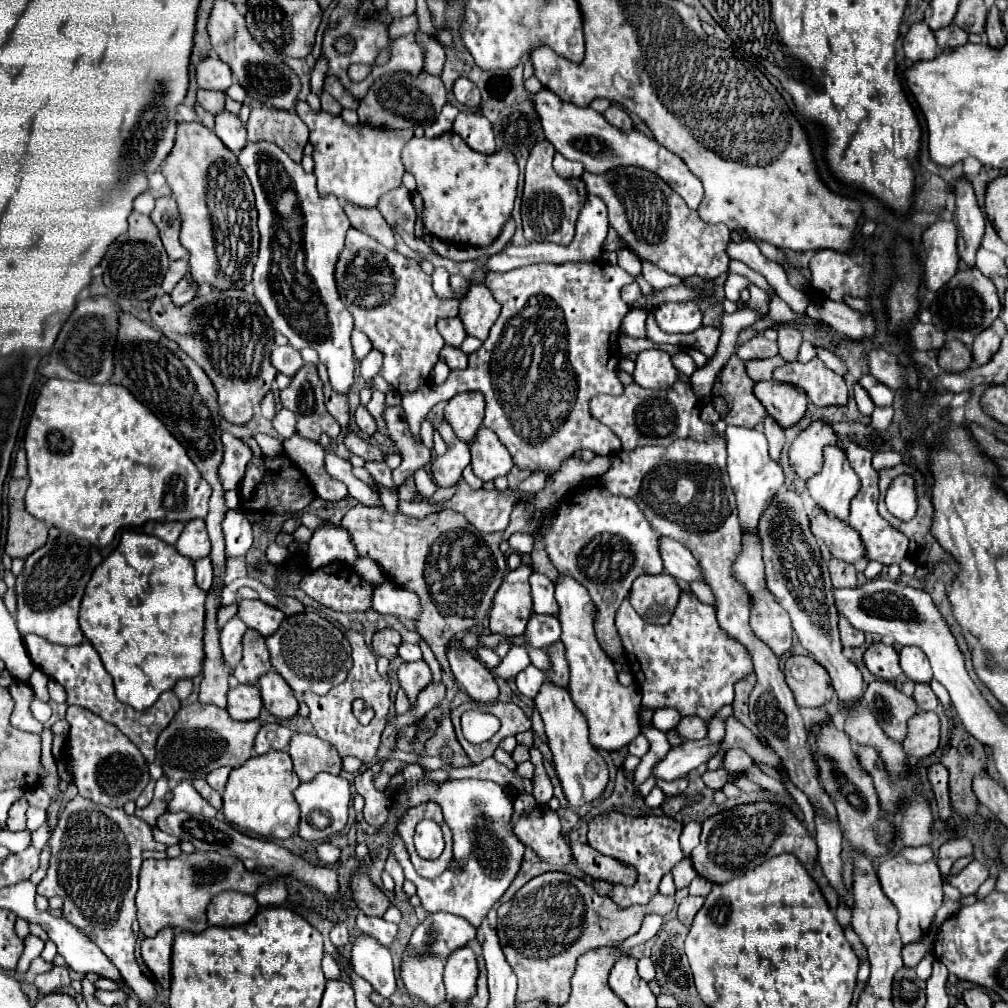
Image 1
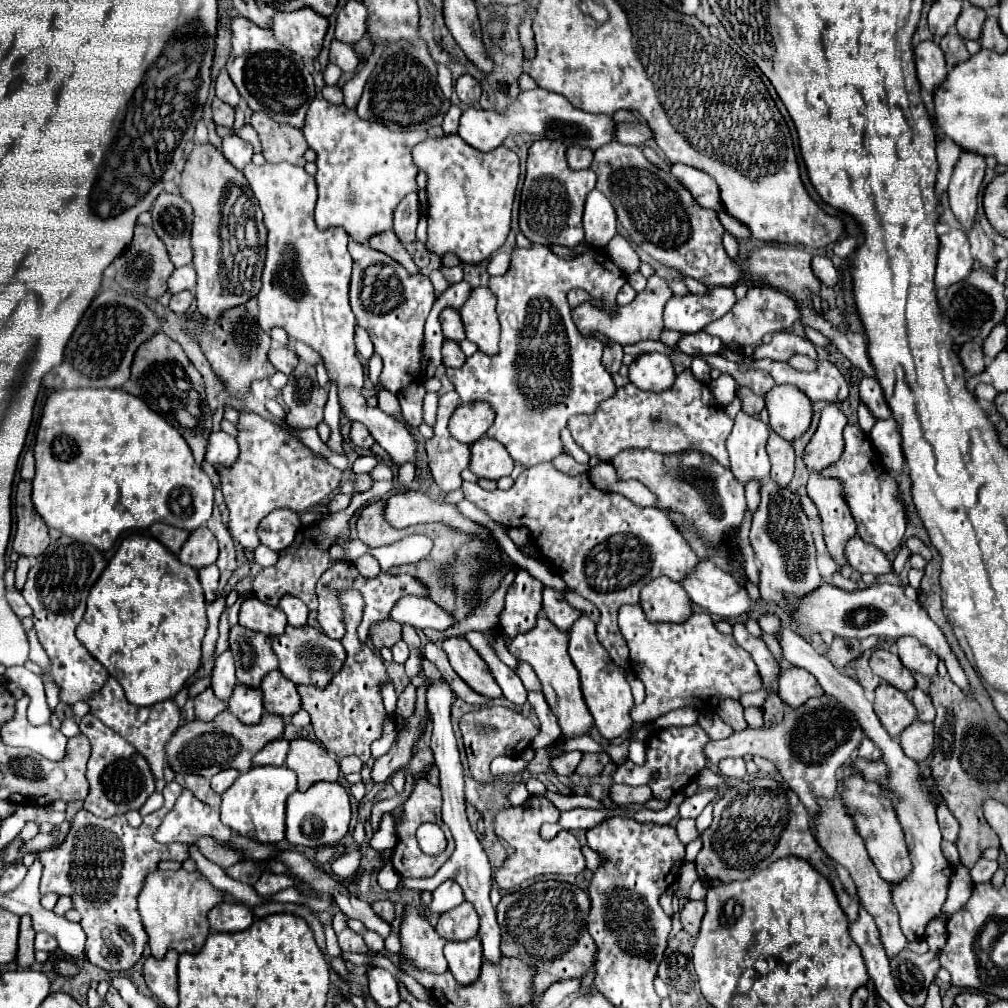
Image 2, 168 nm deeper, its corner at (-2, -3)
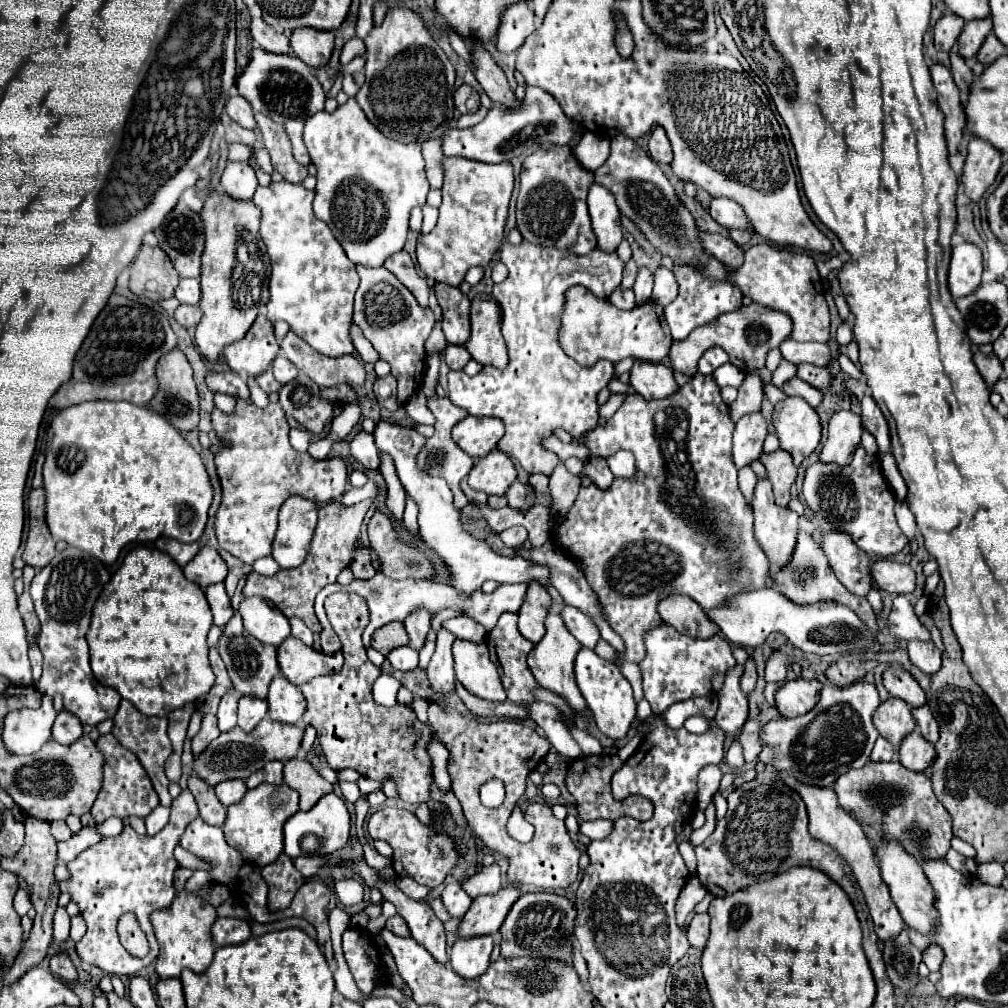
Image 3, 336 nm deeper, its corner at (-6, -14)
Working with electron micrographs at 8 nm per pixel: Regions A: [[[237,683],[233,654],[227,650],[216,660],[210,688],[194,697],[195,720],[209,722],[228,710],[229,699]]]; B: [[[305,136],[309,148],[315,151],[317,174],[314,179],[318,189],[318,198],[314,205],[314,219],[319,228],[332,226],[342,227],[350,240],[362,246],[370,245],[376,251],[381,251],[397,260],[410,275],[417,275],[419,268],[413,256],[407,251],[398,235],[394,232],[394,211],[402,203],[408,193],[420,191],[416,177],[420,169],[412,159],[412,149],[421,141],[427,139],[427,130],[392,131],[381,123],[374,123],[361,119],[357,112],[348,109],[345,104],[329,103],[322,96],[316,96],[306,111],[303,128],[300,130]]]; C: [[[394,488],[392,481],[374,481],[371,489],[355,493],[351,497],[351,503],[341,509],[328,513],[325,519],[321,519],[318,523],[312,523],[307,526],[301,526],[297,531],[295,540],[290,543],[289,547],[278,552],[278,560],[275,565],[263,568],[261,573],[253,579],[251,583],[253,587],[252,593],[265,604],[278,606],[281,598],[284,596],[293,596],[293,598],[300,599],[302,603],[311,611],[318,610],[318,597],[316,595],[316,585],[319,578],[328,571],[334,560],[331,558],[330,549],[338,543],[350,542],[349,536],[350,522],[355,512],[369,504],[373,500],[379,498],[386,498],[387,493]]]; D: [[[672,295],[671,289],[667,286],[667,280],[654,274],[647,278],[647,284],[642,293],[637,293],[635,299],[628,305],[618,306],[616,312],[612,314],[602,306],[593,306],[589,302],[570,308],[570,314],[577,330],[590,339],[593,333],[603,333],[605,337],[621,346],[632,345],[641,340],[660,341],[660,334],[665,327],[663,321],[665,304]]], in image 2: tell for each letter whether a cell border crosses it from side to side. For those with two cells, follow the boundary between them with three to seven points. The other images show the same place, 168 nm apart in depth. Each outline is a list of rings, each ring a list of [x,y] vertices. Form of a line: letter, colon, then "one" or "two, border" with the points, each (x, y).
A: two, border (211, 688), (212, 692), (227, 706)
B: two, border (392, 229), (376, 234), (368, 243)
C: one
D: one

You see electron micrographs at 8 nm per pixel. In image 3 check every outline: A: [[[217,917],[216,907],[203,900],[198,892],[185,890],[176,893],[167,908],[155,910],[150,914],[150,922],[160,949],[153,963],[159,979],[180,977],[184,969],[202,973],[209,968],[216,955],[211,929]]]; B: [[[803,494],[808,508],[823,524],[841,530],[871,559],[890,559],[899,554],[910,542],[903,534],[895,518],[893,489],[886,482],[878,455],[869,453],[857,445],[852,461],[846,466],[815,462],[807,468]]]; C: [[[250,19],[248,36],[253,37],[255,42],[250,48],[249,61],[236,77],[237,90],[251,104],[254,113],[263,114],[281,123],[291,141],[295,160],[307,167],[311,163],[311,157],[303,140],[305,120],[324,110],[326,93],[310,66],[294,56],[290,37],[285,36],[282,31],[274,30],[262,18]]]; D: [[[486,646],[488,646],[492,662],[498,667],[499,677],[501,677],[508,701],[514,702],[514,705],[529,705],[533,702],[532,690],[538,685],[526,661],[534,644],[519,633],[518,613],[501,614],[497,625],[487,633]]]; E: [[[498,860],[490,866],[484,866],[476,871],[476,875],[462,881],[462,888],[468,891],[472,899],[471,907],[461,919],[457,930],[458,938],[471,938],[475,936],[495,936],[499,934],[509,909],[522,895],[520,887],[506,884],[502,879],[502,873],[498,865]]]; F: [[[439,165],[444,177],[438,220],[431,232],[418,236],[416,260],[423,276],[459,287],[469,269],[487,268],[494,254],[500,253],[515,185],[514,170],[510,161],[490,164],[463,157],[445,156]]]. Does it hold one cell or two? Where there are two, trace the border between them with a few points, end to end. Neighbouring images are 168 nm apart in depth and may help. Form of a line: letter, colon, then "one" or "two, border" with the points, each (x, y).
A: one
B: one
C: two, border (253, 46), (255, 45), (274, 53), (292, 53)
D: one
E: two, border (505, 884), (493, 894), (477, 895), (472, 899)
F: one

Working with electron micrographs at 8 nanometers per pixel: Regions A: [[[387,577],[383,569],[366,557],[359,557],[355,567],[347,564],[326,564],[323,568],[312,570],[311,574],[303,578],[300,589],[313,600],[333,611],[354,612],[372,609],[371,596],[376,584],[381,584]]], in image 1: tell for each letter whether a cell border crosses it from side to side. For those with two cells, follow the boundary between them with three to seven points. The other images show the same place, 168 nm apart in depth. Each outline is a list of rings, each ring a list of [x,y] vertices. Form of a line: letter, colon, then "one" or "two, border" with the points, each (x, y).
A: two, border (354, 567), (354, 571), (359, 576), (374, 585)

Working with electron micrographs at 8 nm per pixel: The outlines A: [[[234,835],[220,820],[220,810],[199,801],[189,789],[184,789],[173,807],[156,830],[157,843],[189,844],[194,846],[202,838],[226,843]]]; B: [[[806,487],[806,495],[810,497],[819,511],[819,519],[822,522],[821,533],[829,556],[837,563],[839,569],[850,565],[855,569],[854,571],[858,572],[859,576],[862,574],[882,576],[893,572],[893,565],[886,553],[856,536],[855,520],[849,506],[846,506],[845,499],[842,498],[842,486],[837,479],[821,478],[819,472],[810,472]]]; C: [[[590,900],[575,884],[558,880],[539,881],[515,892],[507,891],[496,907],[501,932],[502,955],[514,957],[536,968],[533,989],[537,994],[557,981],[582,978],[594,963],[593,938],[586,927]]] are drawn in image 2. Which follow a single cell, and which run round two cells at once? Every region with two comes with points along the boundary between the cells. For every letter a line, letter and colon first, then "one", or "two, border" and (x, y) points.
A: one
B: two, border (855, 536), (844, 547), (845, 558), (849, 564)
C: one

